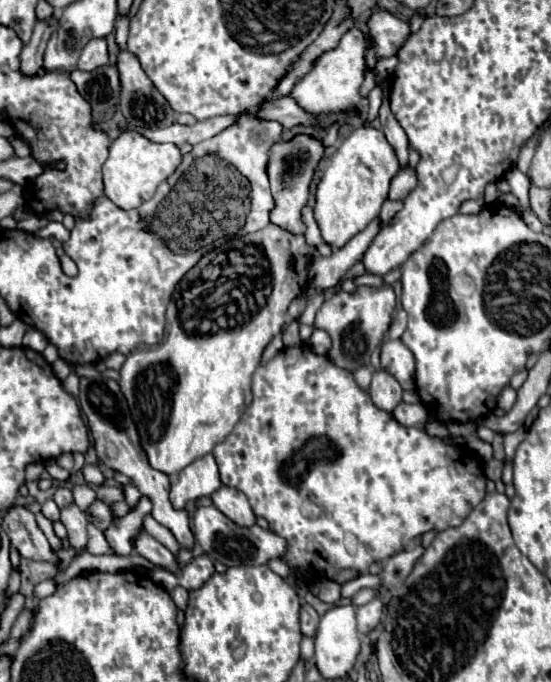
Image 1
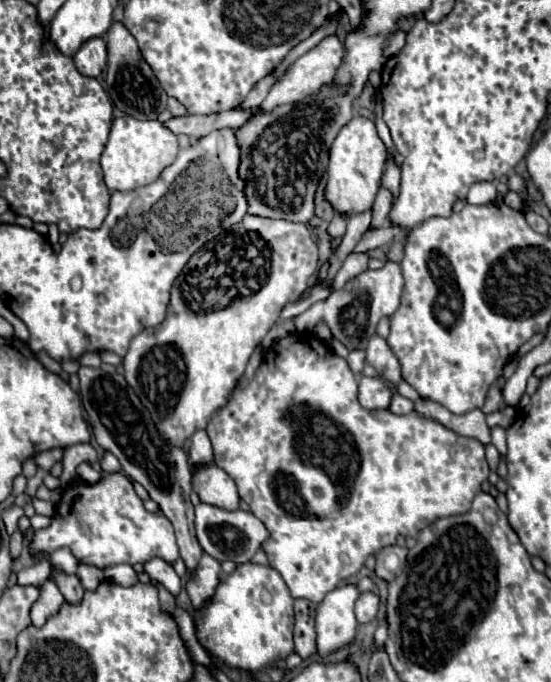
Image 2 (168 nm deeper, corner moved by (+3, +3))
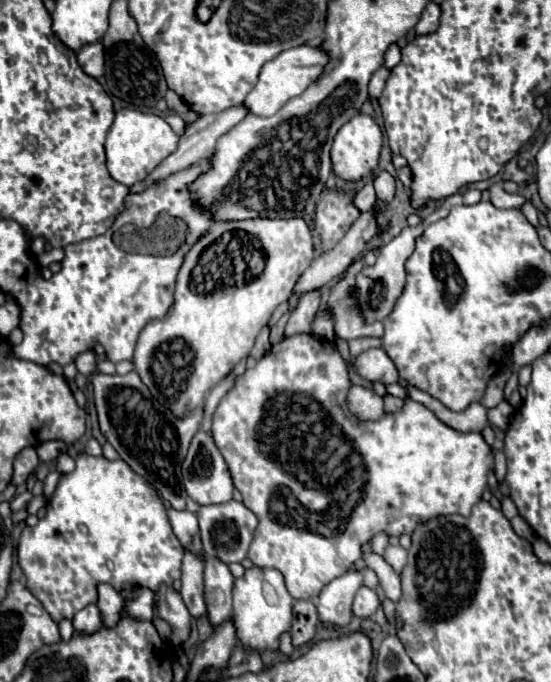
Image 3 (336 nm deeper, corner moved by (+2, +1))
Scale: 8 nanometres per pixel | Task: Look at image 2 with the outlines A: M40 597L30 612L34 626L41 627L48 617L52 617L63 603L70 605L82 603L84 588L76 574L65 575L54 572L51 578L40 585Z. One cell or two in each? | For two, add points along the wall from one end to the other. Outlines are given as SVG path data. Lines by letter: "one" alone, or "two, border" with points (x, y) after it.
A: two, border (51, 577), (59, 589), (66, 601)

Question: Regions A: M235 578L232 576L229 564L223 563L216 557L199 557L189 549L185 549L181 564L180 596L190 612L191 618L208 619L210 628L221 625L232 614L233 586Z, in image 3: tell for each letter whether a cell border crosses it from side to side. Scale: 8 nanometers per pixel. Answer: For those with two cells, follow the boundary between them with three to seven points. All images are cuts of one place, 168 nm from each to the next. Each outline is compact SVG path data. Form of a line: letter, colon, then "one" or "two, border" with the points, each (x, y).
A: two, border (204, 559), (202, 574), (205, 605), (204, 618)

